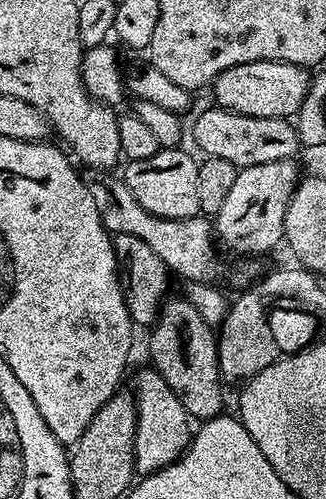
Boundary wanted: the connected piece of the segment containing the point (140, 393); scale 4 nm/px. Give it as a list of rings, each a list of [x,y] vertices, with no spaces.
[[[156,369],[148,370],[139,372],[133,385],[134,398],[137,400],[136,439],[133,446],[134,470],[142,476],[153,475],[181,458],[188,449],[194,433],[194,428],[189,427],[191,417],[183,401],[175,397],[171,385],[163,381]]]

